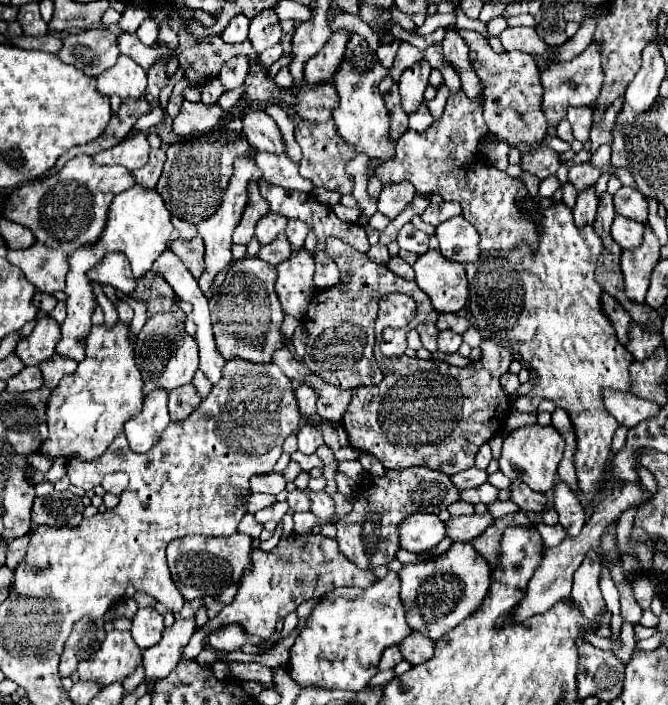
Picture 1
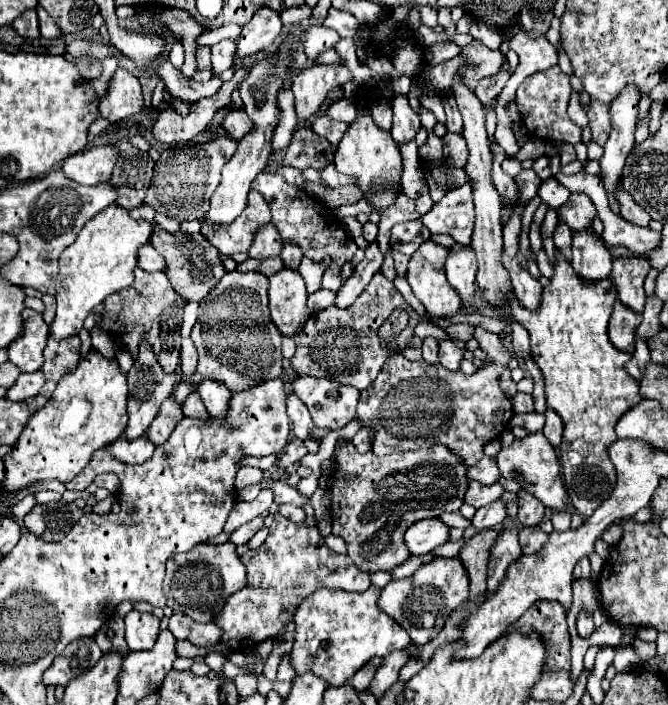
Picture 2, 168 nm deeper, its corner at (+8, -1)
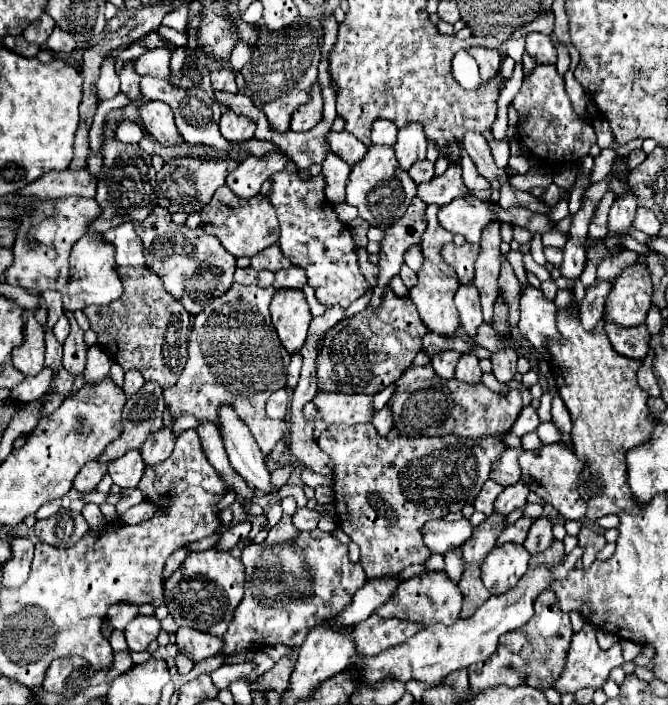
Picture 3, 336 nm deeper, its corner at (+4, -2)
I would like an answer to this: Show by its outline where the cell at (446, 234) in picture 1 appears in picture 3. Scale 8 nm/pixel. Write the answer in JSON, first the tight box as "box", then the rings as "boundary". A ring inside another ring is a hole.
{"box":[456,284,484,338],"boundary":[[[464,284],[458,288],[456,292],[456,308],[460,314],[460,322],[462,328],[466,330],[466,334],[470,338],[474,338],[478,334],[478,326],[484,322],[482,320],[482,308],[480,308],[480,296],[476,286],[466,288]]]}

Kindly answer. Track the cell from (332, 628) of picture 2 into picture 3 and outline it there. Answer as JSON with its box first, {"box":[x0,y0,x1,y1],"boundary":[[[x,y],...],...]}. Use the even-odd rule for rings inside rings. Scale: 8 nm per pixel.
{"box":[354,614,424,656],"boundary":[[[378,614],[366,618],[362,624],[354,626],[354,642],[356,642],[356,654],[366,652],[366,656],[376,656],[378,652],[392,648],[394,644],[402,644],[402,640],[408,640],[418,632],[424,624],[414,624],[408,620],[398,618],[380,618]]]}

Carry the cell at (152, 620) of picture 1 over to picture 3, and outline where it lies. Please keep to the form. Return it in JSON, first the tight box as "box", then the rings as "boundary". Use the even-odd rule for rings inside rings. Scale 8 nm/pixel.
{"box":[124,616,160,652],"boundary":[[[136,616],[124,630],[128,650],[130,652],[142,652],[148,648],[150,642],[156,640],[160,632],[160,620],[154,616]]]}

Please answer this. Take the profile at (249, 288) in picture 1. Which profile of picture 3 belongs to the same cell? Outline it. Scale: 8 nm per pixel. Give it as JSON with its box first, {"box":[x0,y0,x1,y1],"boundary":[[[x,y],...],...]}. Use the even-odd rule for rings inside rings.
{"box":[164,284,290,456],"boundary":[[[232,284],[230,292],[214,300],[210,306],[206,306],[200,314],[194,318],[194,328],[190,334],[190,346],[188,346],[188,362],[176,382],[174,388],[164,390],[164,400],[170,410],[172,420],[180,418],[182,414],[192,414],[196,416],[198,422],[212,422],[220,430],[220,406],[232,406],[238,414],[238,418],[250,428],[250,434],[258,442],[260,450],[264,456],[272,452],[272,448],[282,440],[286,422],[282,420],[272,420],[266,416],[266,400],[268,396],[286,386],[286,368],[290,364],[290,354],[286,348],[282,348],[278,334],[272,328],[268,304],[270,298],[274,296],[274,288],[258,288],[258,286],[242,286],[242,284]]]}

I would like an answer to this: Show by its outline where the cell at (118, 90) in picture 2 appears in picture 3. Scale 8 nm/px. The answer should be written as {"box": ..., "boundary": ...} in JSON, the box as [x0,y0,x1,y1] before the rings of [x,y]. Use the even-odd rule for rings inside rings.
{"box":[140,102,184,148],"boundary":[[[146,102],[140,106],[140,118],[146,124],[148,136],[152,136],[158,144],[168,148],[178,148],[184,140],[174,124],[174,116],[170,106],[164,102]]]}

